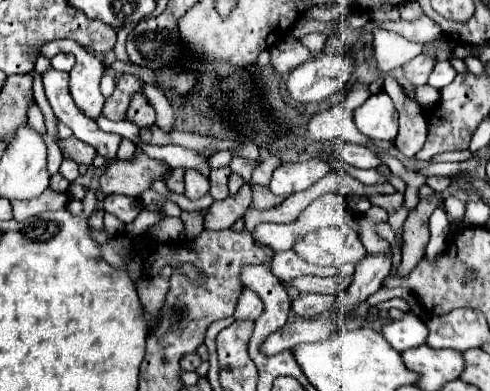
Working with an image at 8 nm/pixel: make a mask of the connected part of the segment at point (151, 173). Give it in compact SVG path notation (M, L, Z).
M136 147L136 153L132 159L128 161L116 159L112 165L108 165L106 173L100 179L100 189L106 195L122 193L122 195L138 197L158 177L164 177L166 171L168 171L166 161L152 159L142 151L142 147Z

